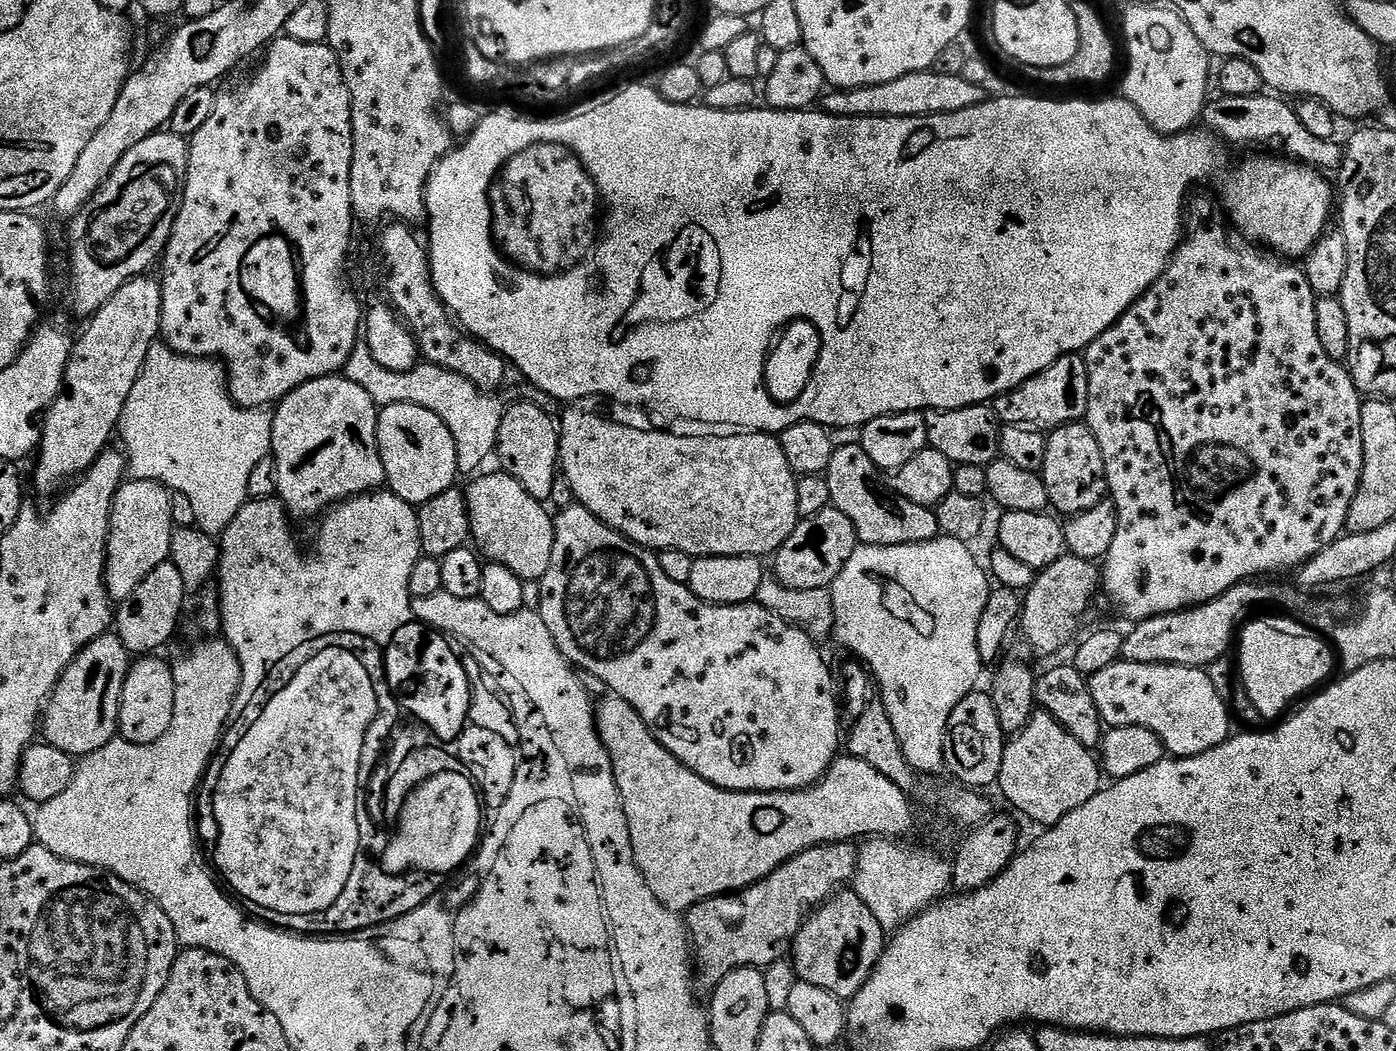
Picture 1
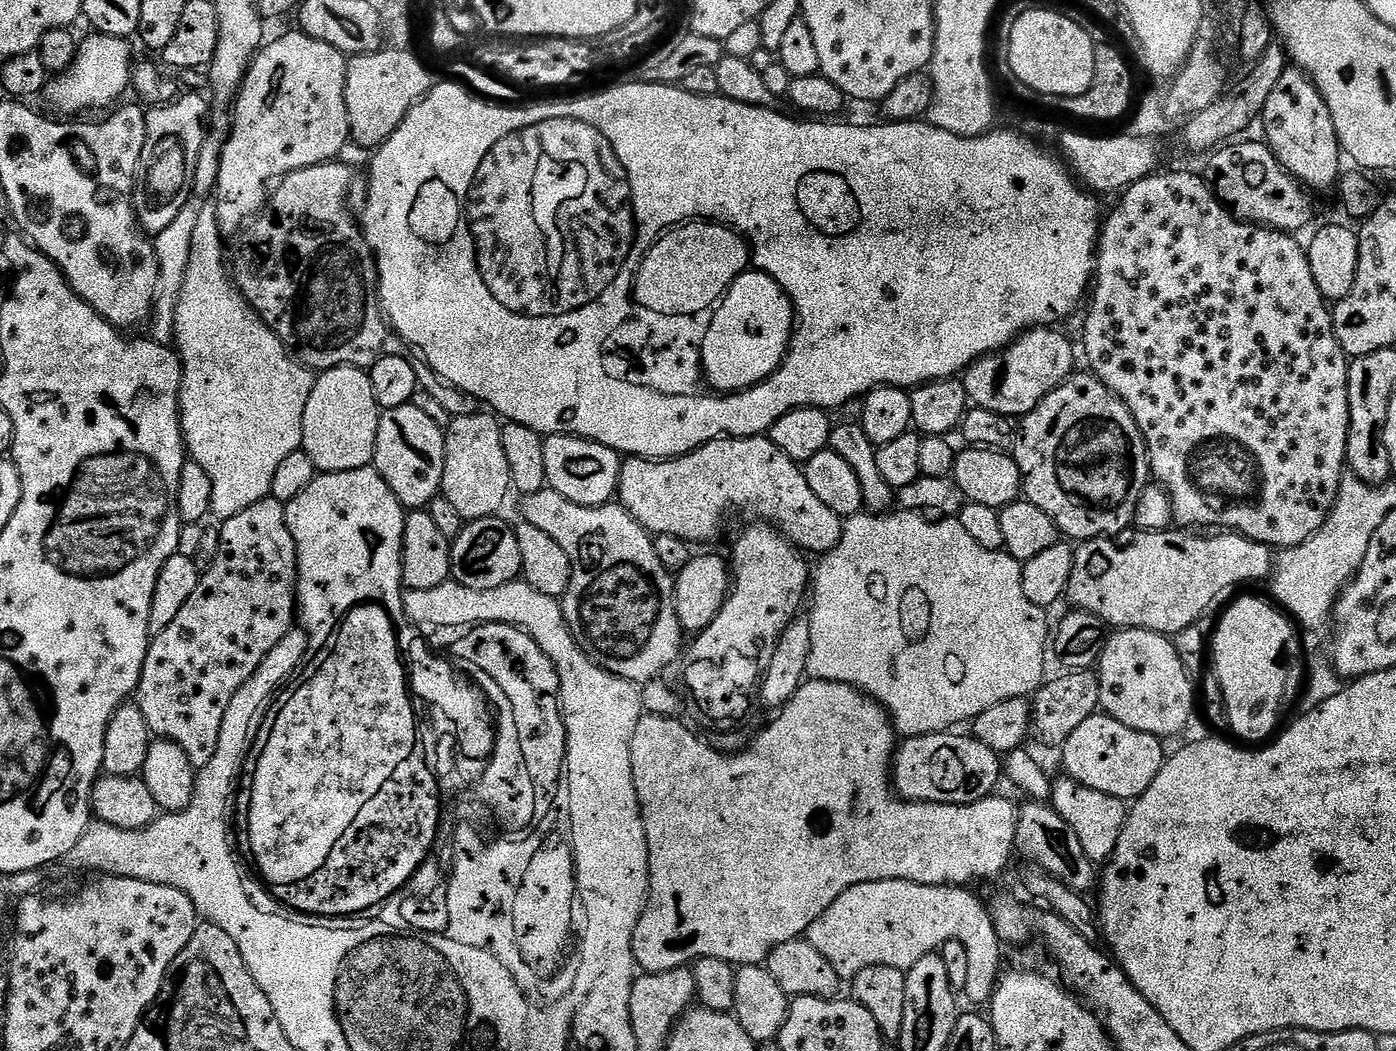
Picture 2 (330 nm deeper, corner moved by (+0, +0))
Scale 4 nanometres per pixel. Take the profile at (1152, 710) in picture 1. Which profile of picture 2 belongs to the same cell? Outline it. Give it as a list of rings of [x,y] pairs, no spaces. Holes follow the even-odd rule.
[[[1121,628],[1108,637],[1098,665],[1100,677],[1100,708],[1130,730],[1142,730],[1161,738],[1176,736],[1192,720],[1192,711],[1198,708],[1198,692],[1178,658],[1175,643],[1169,637],[1137,628]]]

